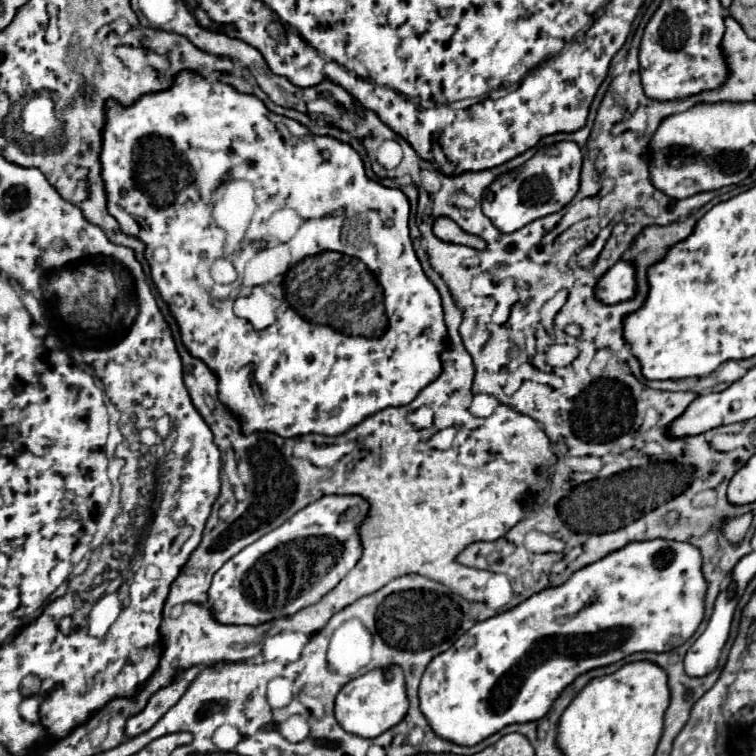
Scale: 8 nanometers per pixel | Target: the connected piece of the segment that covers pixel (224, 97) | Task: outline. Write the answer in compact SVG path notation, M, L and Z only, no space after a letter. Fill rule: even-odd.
M181 72L179 76L175 76L175 84L167 90L167 92L155 92L155 94L151 94L151 96L141 96L133 106L127 106L127 108L123 108L119 102L115 102L115 100L107 100L107 128L103 130L103 154L101 154L101 162L103 162L103 172L101 172L101 176L103 176L103 180L105 180L105 190L107 190L107 208L109 208L109 212L117 218L117 222L119 222L119 226L121 226L121 230L123 232L127 232L129 236L137 236L137 238L141 238L145 244L147 244L147 262L149 262L149 266L151 266L151 278L153 278L153 282L155 282L155 286L157 286L157 290L159 290L159 294L161 294L161 298L169 304L169 308L171 308L171 312L173 312L173 316L177 318L177 322L179 322L179 328L181 328L181 338L183 338L183 344L185 344L185 348L195 356L195 358L201 358L211 370L215 370L217 372L217 378L219 378L219 398L221 398L221 402L227 406L227 408L231 408L239 418L241 418L241 428L243 428L243 432L257 432L257 430L267 430L267 432L275 432L275 434L279 434L279 436L283 436L283 438L297 438L297 436L303 436L303 434L309 434L309 432L317 432L317 434L325 434L325 436L337 436L337 434L343 434L343 432L347 432L349 428L353 428L353 426L357 426L363 418L367 418L367 416L371 416L371 414L375 414L375 412L379 412L379 410L383 410L383 408L389 408L389 406L405 406L405 404L409 404L411 400L415 400L415 396L427 386L427 384L431 384L433 380L437 380L437 376L443 372L443 362L441 362L441 352L445 352L445 350L449 350L449 340L447 340L447 326L445 326L445 320L443 320L443 306L441 306L441 296L439 296L439 292L437 292L437 288L431 284L431 280L425 276L425 272L423 272L423 268L421 268L421 262L419 262L419 258L417 258L417 254L415 254L415 250L413 250L413 244L411 244L411 238L409 238L409 200L407 200L407 196L401 192L401 190L397 190L397 188L385 188L385 186L381 186L379 182L375 182L375 180L369 180L367 178L367 174L365 174L365 168L363 168L363 162L361 162L361 158L359 158L359 154L349 146L349 144L343 144L343 142L339 142L339 140L335 140L335 138L329 138L329 136L315 136L315 134L311 134L303 124L299 124L297 120L291 120L291 118L285 118L285 116L279 116L279 114L273 114L273 112L269 112L267 108L265 108L265 104L259 100L259 98L255 98L255 96L251 96L251 94L241 94L241 92L237 92L235 88L231 88L229 84L223 84L223 82L207 82L205 78L201 78L201 76L195 76L195 72ZM283 206L289 206L289 208L295 208L297 212L299 212L299 216L301 216L301 220L303 220L303 224L301 224L301 228L299 228L299 232L289 240L289 248L291 248L291 256L293 256L293 264L291 264L291 268L295 266L295 262L299 262L299 260L303 260L305 256L313 256L313 254L319 254L319 252L325 252L325 250L335 250L335 252L341 252L341 254L347 254L347 256L355 256L355 258L359 258L359 260L363 260L365 264L367 264L367 268L371 270L371 274L379 280L379 284L383 286L383 294L385 294L385 308L387 308L387 316L389 316L389 330L387 330L387 334L385 336L381 336L381 338L377 338L377 340L371 340L371 338L355 338L355 336L341 336L339 332L335 332L333 328L329 328L329 326L319 326L319 324L311 324L311 322L307 322L307 320L303 320L301 316L297 316L285 302L277 308L277 314L275 314L275 324L271 324L271 326L267 326L265 330L255 330L253 326L251 326L251 322L247 322L245 318L237 318L235 316L235 312L233 312L233 302L237 300L237 298L241 298L241 296L249 296L251 294L251 290L253 290L253 286L241 286L241 288L229 288L229 286L221 286L221 284L215 284L213 282L213 278L211 278L211 267L215 260L220 259L221 257L225 257L227 254L237 254L240 246L243 245L245 248L249 248L249 244L253 244L253 242L267 242L269 238L267 238L267 234L265 234L265 220L267 220L267 216L271 214L271 212L275 212L275 210L279 210L279 208L283 208ZM137 218L145 218L145 222L149 224L149 226L145 226L145 224L139 224L139 220ZM221 240L223 240L223 246L219 246L219 248L223 248L221 252L225 254L225 256L221 256L219 254L219 248L217 248L217 244L221 244ZM157 248L163 248L163 262L159 262L157 260L157 256L155 256L155 250Z

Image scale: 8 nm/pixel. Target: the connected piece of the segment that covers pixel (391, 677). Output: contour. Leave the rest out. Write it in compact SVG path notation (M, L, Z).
M379 668L371 670L351 682L347 682L335 700L335 718L343 730L361 736L377 738L389 728L397 726L407 714L407 694L401 668Z

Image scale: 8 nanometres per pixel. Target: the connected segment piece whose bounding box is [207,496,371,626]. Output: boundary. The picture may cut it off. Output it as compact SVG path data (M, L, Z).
M323 496L317 502L305 506L281 526L243 548L213 576L209 588L209 608L221 624L263 624L267 620L293 616L297 610L319 602L329 590L333 590L345 574L355 568L363 554L359 528L369 516L369 502L363 496Z

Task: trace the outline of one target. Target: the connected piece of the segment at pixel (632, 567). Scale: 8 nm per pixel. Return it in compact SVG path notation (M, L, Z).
M645 540L645 542L629 542L627 546L607 554L605 558L589 564L589 566L583 566L581 570L573 572L563 584L559 586L549 586L545 590L541 590L539 594L531 596L529 600L525 600L523 604L507 610L507 612L501 612L485 622L477 622L469 632L465 632L459 640L455 640L455 644L435 656L423 678L421 678L421 684L419 684L419 702L421 702L421 712L425 714L427 722L431 724L431 728L445 740L451 740L455 744L461 744L461 746L473 746L481 740L485 740L487 736L499 732L503 726L509 726L509 724L515 724L515 722L533 722L533 720L541 720L553 700L561 694L561 690L565 686L569 686L579 674L591 670L591 668L599 668L599 666L607 666L607 664L613 664L613 662L619 662L623 660L625 656L633 654L633 652L667 652L667 650L673 650L677 646L681 646L687 638L693 636L693 632L697 630L697 626L701 624L703 620L703 614L705 614L705 606L703 606L703 600L705 600L705 590L707 590L707 582L703 578L703 572L701 572L701 552L687 544L687 542L673 542L673 540Z

